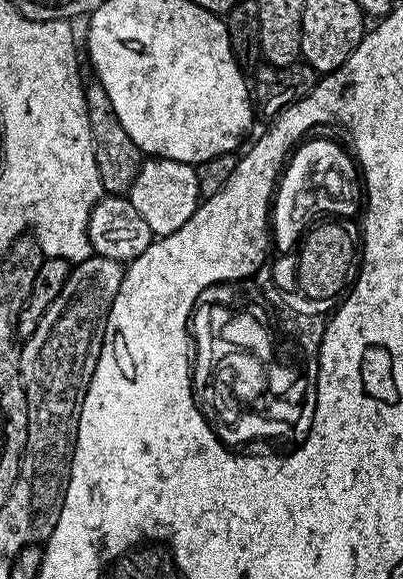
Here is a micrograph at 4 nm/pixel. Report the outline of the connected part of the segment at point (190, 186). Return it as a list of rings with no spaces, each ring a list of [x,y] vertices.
[[[164,157],[147,159],[140,164],[137,179],[131,184],[129,199],[137,215],[149,223],[156,238],[167,237],[173,231],[185,227],[185,223],[189,223],[192,215],[199,210],[201,194],[195,170],[196,166],[177,163]]]

